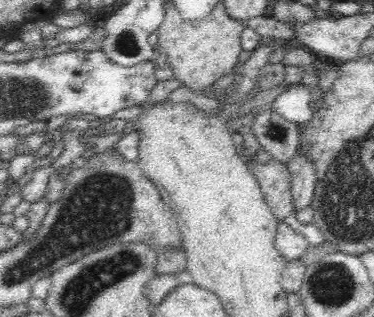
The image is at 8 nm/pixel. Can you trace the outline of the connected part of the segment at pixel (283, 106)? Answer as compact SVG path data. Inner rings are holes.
M288 86L272 104L272 110L283 119L301 124L313 116L316 105L312 101L308 86Z

